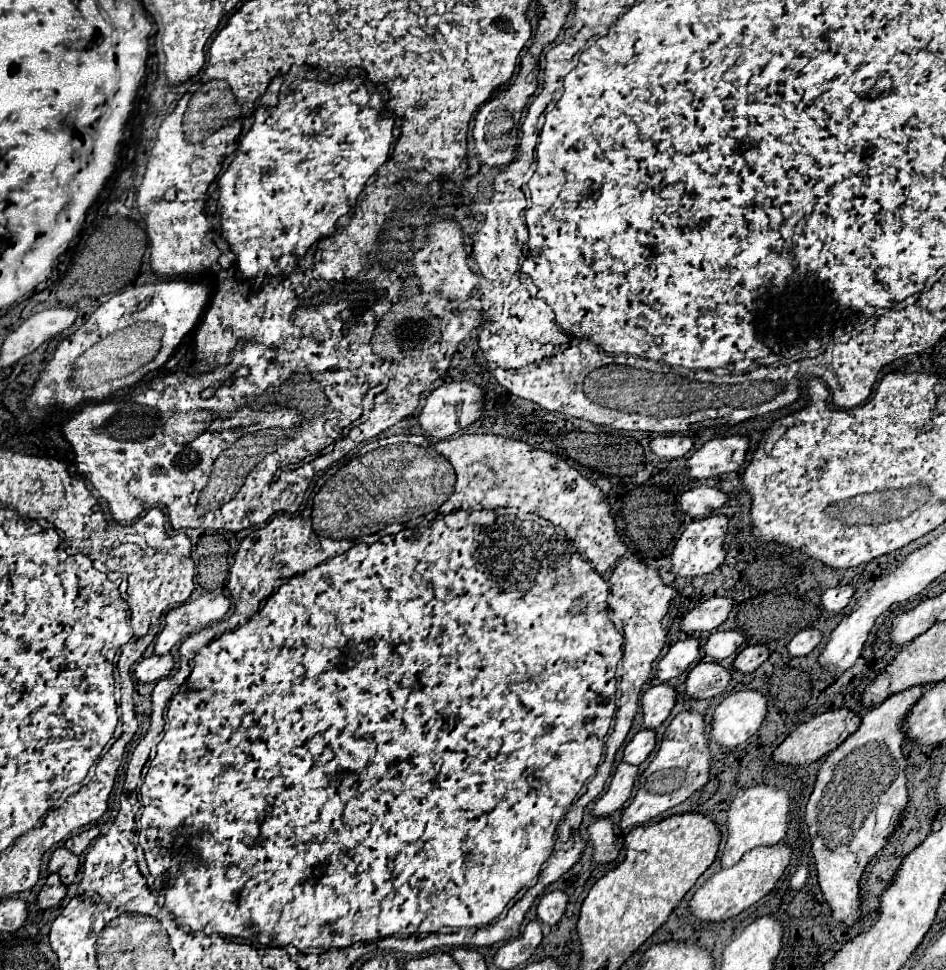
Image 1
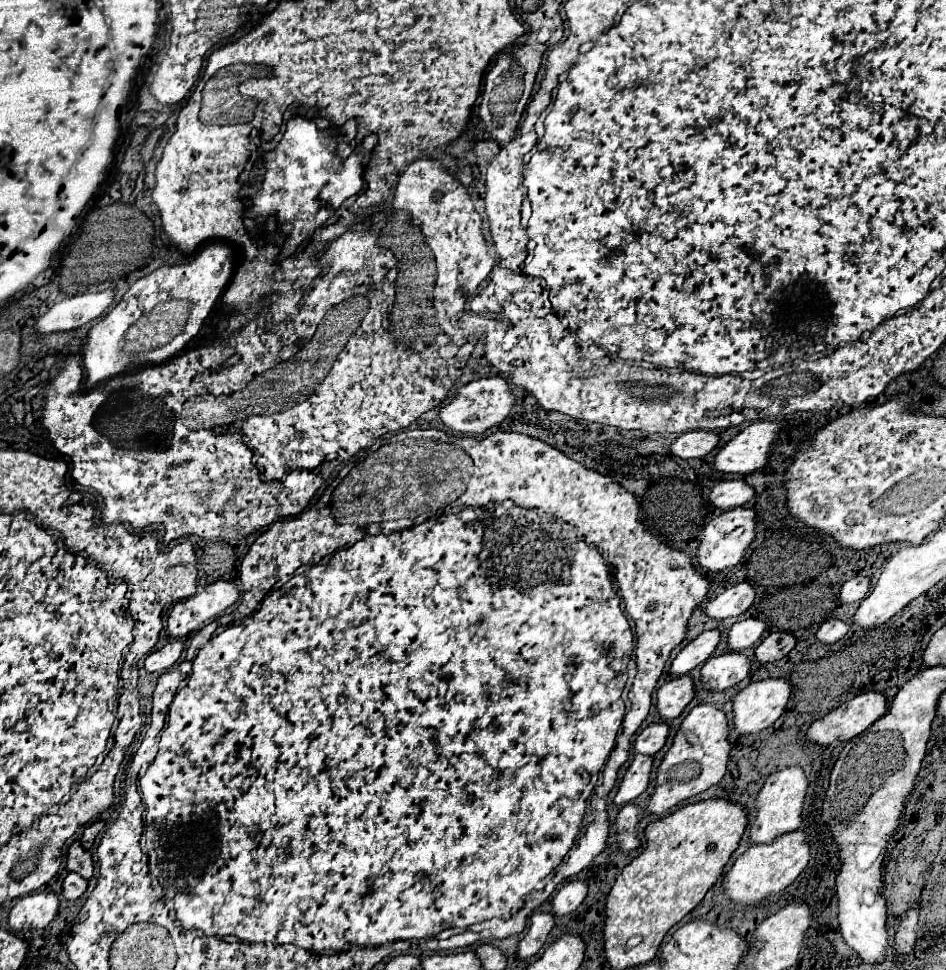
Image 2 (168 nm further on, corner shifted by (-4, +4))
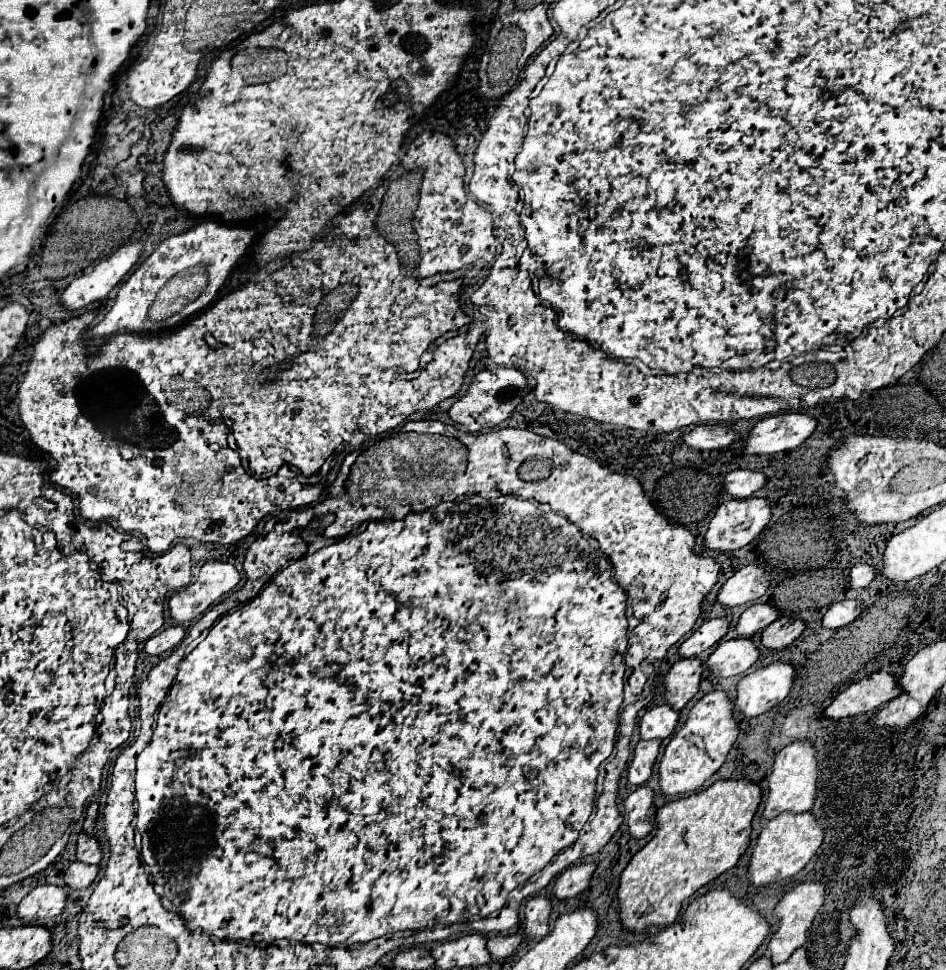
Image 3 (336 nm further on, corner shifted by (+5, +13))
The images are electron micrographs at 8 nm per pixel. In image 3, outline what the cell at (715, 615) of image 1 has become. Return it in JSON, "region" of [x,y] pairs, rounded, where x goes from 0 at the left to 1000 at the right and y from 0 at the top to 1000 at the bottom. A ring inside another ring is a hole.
{"region":[[[790,582],[771,595],[758,611],[758,622],[764,626],[777,626],[802,618],[813,605],[811,591],[804,582]]]}

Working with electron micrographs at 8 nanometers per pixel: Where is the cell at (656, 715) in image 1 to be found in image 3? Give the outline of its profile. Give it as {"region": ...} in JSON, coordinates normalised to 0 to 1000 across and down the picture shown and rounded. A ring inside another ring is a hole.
{"region":[[[730,677],[730,679],[716,681],[701,700],[705,727],[718,733],[739,712],[739,702],[741,702],[741,681],[739,679]]]}

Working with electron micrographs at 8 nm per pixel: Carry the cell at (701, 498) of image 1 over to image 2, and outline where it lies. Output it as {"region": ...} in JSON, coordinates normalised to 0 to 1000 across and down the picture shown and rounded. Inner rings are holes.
{"region":[[[765,495],[757,499],[751,507],[751,520],[761,526],[774,526],[778,522],[786,522],[797,513],[797,503],[786,495]]]}

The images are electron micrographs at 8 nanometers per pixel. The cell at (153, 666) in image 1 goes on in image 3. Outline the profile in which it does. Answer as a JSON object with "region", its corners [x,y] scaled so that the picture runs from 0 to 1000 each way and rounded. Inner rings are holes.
{"region":[[[193,644],[179,646],[179,648],[174,648],[174,651],[164,653],[160,659],[155,659],[155,661],[151,663],[151,671],[153,671],[155,675],[166,675],[166,677],[170,677],[170,675],[174,675],[177,671],[185,669],[185,667],[191,663],[193,657],[196,657],[196,646],[193,646]]]}

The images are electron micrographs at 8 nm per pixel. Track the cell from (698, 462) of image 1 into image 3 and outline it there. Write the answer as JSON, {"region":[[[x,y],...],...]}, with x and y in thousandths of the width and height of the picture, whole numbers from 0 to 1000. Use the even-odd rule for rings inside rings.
{"region":[[[821,426],[802,432],[785,453],[785,469],[815,469],[842,463],[864,440],[864,434],[847,426]]]}

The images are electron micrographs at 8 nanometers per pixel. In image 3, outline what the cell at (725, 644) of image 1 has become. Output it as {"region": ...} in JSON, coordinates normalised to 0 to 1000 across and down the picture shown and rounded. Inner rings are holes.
{"region":[[[798,622],[798,624],[790,626],[783,632],[783,636],[779,638],[779,644],[777,644],[777,653],[781,657],[794,657],[796,653],[807,651],[819,638],[823,638],[823,630],[821,628],[817,628],[811,622]]]}

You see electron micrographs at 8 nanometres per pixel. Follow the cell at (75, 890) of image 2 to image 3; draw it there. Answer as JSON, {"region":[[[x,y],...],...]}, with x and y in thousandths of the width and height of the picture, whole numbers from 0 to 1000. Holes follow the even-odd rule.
{"region":[[[75,890],[73,896],[69,898],[67,906],[69,906],[69,912],[73,916],[90,916],[98,910],[98,906],[103,904],[105,900],[105,894],[103,892],[90,892],[90,890]]]}

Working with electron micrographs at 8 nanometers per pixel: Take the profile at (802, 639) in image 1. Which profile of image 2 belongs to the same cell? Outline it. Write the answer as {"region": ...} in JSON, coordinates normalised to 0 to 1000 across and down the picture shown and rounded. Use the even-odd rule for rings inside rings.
{"region":[[[875,637],[863,652],[863,658],[871,664],[882,664],[886,660],[890,660],[894,654],[899,652],[899,643],[886,637]]]}

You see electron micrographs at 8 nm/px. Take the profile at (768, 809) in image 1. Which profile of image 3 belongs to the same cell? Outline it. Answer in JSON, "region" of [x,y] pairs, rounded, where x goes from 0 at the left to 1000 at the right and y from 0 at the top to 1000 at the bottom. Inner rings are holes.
{"region":[[[836,766],[830,772],[826,772],[819,780],[817,795],[811,801],[813,815],[811,815],[811,826],[807,832],[807,844],[815,846],[823,838],[849,838],[855,836],[862,818],[864,818],[864,785],[862,785],[862,774],[857,766]]]}

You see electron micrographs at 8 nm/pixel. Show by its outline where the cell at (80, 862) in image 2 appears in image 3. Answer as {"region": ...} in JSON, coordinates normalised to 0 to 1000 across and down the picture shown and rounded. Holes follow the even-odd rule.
{"region":[[[84,859],[81,863],[81,888],[88,888],[92,892],[103,892],[107,888],[107,875],[105,869],[90,859]]]}

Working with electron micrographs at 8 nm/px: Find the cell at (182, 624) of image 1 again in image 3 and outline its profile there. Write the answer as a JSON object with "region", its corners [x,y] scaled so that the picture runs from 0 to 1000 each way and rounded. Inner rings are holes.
{"region":[[[217,580],[206,601],[189,607],[179,618],[179,632],[185,642],[198,642],[212,636],[238,611],[255,599],[253,589],[242,580]]]}

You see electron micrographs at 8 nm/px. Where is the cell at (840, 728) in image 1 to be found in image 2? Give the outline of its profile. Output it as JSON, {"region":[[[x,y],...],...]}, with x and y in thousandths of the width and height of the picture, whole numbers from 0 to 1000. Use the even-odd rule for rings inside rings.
{"region":[[[913,713],[879,732],[869,742],[860,744],[852,757],[852,761],[860,767],[875,769],[882,763],[899,763],[922,748],[928,740],[939,734],[937,718],[930,713]]]}

